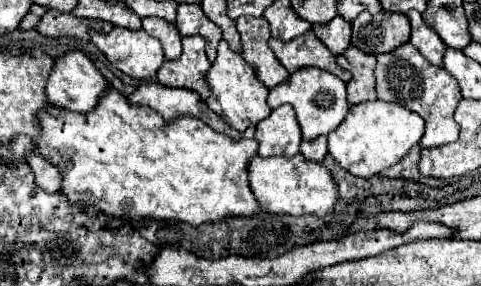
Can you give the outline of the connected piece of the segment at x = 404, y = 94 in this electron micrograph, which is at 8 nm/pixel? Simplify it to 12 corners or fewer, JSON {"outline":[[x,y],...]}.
{"outline":[[408,42],[376,56],[376,96],[420,114],[424,148],[458,138],[456,80]]}

